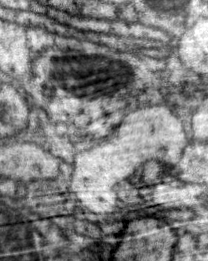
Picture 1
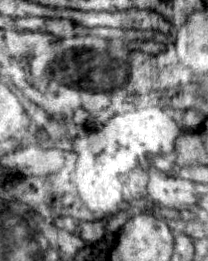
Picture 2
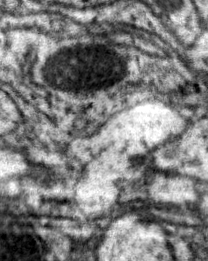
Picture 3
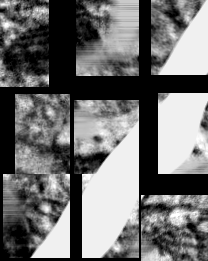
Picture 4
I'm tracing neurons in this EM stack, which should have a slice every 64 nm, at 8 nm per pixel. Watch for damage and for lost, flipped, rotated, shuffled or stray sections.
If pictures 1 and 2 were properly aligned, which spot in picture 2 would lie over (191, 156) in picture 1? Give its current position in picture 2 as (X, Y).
(183, 152)

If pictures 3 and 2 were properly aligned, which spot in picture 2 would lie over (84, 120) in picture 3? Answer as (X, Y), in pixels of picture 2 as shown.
(81, 115)

